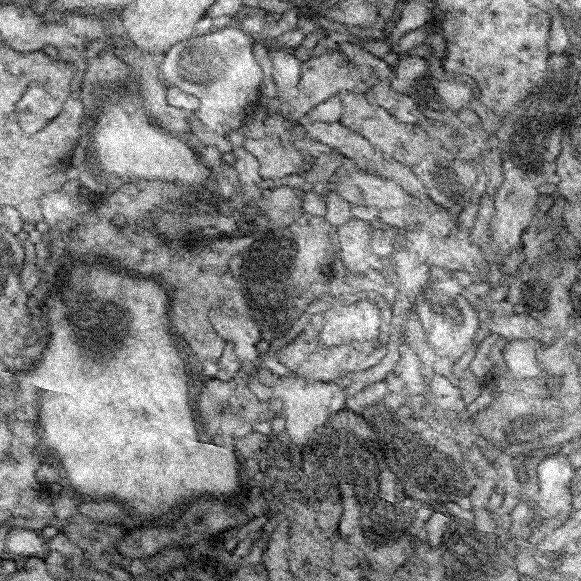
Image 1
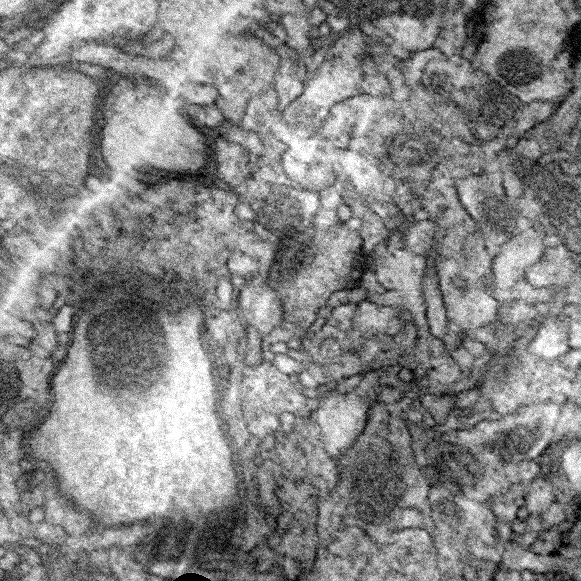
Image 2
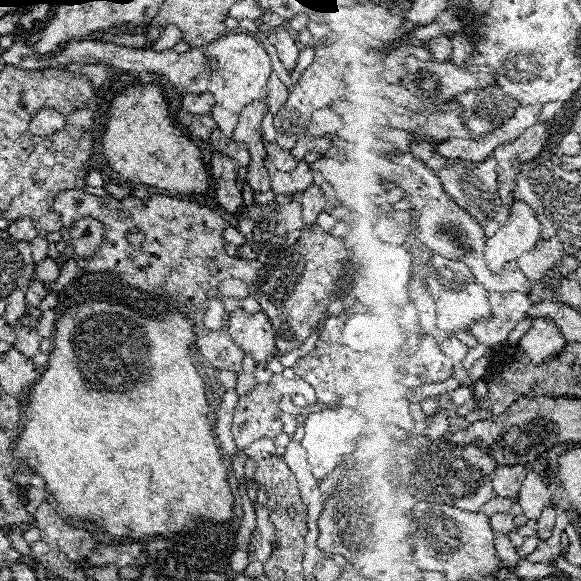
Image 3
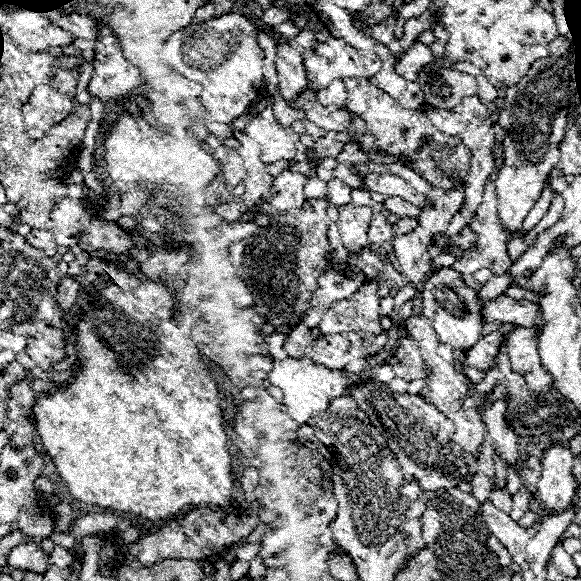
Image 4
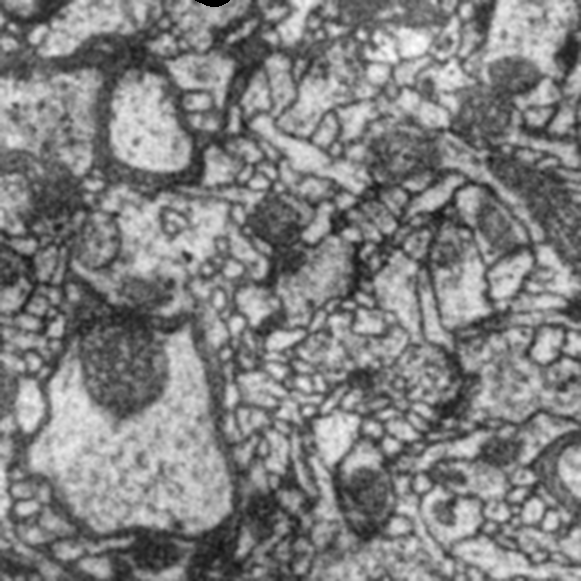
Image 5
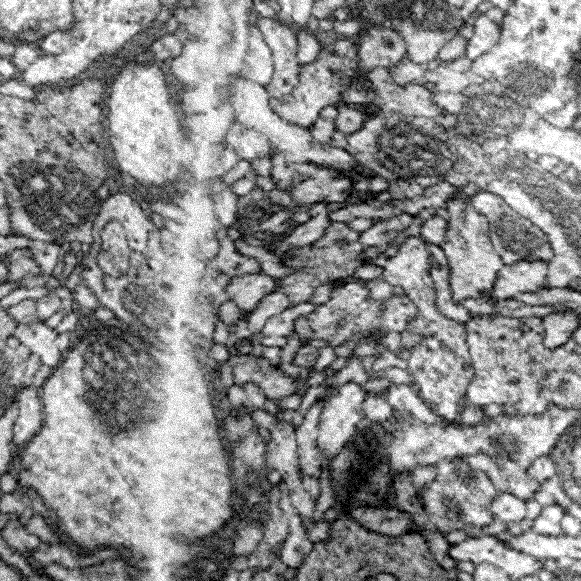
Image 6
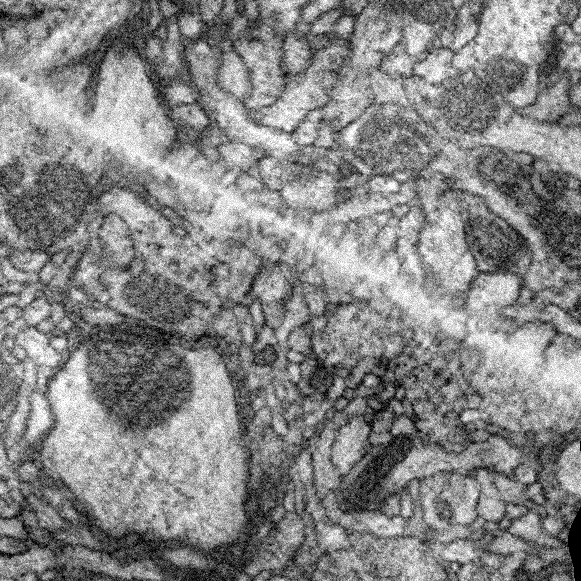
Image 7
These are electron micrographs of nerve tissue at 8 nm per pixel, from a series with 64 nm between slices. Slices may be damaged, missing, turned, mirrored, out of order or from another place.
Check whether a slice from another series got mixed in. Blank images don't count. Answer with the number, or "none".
none

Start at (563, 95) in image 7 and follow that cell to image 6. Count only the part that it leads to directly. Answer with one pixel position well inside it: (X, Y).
(561, 120)

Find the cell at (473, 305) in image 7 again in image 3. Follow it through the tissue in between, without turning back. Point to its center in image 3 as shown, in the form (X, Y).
(517, 238)

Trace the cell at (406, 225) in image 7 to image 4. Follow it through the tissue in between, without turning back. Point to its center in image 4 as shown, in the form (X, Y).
(378, 231)

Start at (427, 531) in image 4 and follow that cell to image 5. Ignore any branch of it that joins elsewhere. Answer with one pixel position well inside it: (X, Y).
(398, 526)

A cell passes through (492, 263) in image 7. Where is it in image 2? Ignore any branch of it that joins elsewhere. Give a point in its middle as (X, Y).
(483, 196)

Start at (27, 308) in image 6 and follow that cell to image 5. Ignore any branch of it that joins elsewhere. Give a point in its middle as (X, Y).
(28, 323)

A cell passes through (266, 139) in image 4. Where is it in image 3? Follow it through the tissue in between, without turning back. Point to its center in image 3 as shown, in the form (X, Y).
(300, 180)

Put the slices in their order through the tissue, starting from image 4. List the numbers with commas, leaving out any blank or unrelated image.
4, 1, 3, 2, 5, 6, 7

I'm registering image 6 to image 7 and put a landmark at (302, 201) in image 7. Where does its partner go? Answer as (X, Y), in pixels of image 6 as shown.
(317, 201)

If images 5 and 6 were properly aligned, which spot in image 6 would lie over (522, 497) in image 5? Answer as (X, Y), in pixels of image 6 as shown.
(537, 498)

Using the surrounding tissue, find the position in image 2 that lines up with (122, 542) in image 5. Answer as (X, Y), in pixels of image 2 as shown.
(128, 535)

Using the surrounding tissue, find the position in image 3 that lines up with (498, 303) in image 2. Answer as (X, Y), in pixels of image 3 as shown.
(490, 295)

